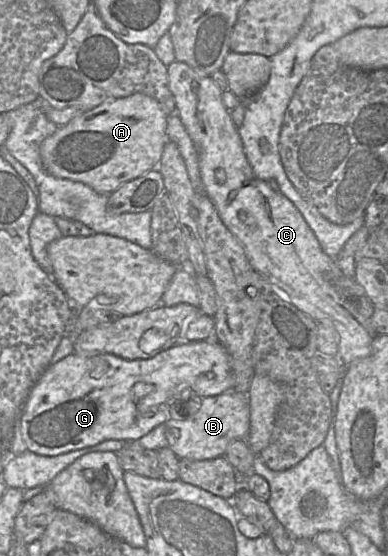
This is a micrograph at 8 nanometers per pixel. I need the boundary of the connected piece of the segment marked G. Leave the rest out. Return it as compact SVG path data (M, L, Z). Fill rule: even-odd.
M216 340L188 341L178 343L169 349L159 352L148 359L123 359L111 353L87 352L71 353L60 361L50 364L34 384L24 403L19 417L19 430L26 445L26 450L40 456L56 456L63 453L83 449L110 439L135 441L149 433L155 427L164 424L169 419L175 419L169 415L167 401L183 392L194 391L198 396L210 397L222 394L226 391L235 391L236 380L231 368L231 359L224 347Z

